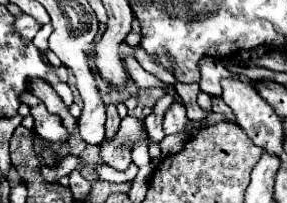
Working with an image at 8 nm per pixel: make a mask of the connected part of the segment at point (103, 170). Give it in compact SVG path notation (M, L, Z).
M134 163L126 171L122 172L106 164L94 164L94 168L98 173L99 179L117 184L133 180L139 171L139 168Z

